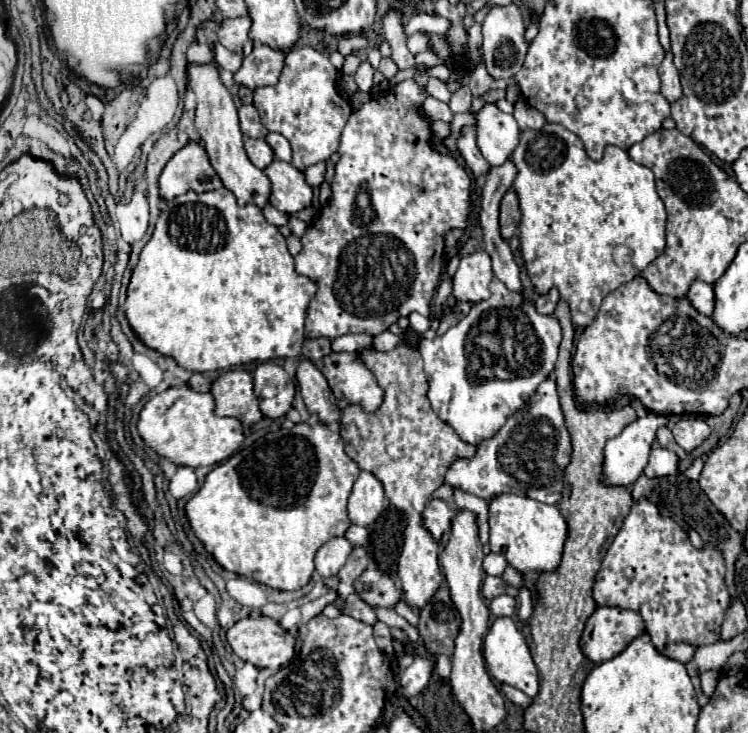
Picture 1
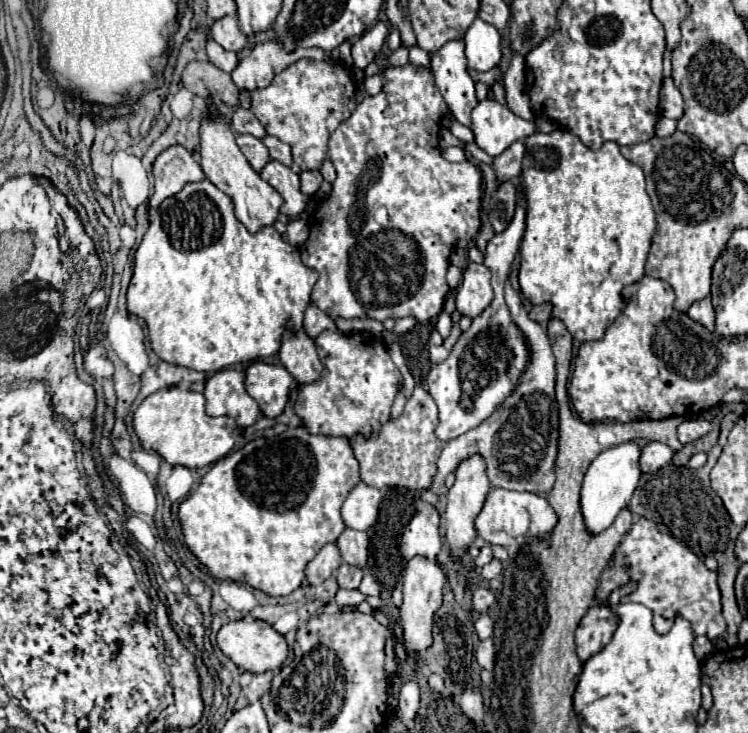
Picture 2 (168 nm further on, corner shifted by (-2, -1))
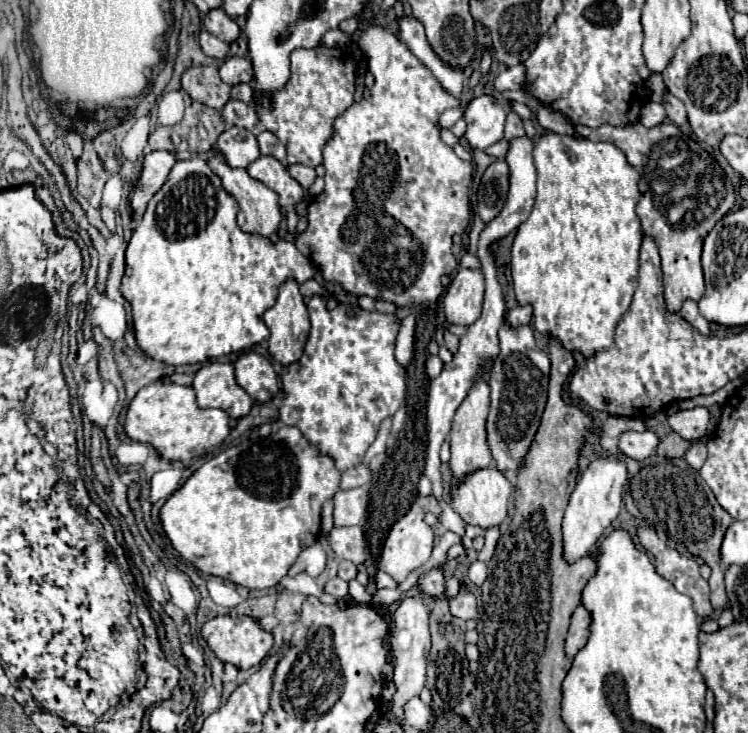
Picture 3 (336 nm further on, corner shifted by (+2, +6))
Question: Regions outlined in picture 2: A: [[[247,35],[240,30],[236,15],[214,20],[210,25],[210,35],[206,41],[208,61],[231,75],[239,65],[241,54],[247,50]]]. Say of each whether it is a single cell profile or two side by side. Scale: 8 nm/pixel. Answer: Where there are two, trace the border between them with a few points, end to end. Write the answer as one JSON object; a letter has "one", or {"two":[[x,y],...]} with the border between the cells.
{"A":{"two":[[209,38],[211,37],[225,49],[234,51],[239,55]]}}

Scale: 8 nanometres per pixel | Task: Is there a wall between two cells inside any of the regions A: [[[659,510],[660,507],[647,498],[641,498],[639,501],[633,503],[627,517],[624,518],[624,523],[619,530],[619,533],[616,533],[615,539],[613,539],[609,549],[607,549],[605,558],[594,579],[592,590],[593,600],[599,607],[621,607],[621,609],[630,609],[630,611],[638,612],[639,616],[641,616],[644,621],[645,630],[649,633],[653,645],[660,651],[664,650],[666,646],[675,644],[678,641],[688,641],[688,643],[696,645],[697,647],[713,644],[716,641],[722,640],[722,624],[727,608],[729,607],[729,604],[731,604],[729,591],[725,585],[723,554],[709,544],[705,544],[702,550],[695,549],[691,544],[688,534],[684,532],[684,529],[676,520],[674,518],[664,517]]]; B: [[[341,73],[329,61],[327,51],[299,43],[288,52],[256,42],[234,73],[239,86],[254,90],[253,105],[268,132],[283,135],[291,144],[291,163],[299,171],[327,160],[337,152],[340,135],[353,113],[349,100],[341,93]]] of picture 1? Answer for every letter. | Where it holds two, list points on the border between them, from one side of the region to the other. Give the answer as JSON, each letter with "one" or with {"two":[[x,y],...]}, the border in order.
{"A":"one","B":{"two":[[286,52],[283,66],[276,82],[274,84],[257,86],[253,89]]}}

